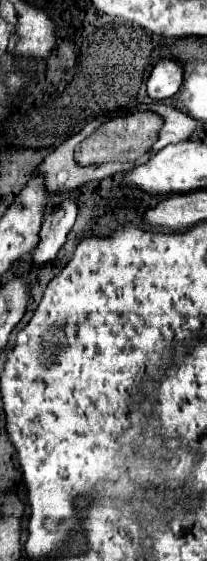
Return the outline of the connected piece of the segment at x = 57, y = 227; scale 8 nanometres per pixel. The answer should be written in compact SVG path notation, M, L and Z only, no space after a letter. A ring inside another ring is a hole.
M63 199L63 203L43 221L43 227L39 231L39 245L33 251L33 265L37 269L55 259L57 251L65 243L65 237L75 223L75 217L77 217L75 203L71 199Z

